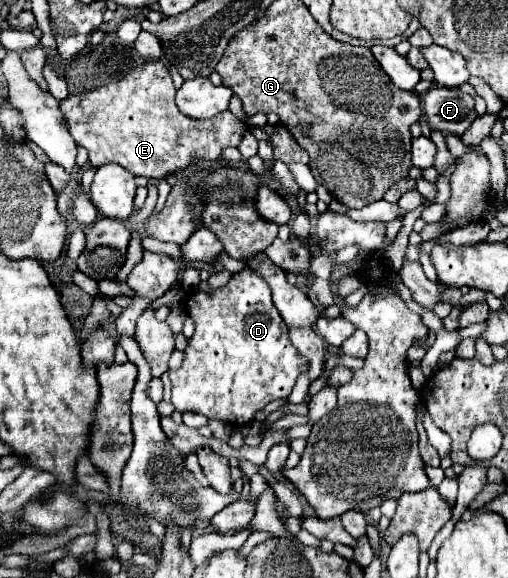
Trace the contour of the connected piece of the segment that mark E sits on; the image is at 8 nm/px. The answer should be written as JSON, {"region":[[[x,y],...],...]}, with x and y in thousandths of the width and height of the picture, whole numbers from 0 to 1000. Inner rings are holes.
{"region":[[[291,104],[228,142],[177,159],[138,163],[118,173],[118,194],[154,253],[173,260],[185,291],[228,280],[264,304],[291,311],[327,308],[394,273],[421,277],[441,256],[472,249],[484,215],[457,194],[445,190],[409,208],[382,208],[346,187],[343,163],[346,152],[327,111],[319,104]]]}

